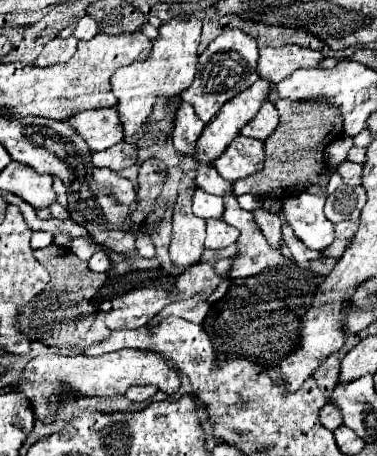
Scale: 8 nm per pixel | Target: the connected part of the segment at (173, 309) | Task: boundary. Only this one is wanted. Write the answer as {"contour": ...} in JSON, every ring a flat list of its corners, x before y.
{"contour":[[196,293,192,295,190,299,182,299,182,301,174,301,170,303,168,307,164,307,156,317,152,317,148,321,148,325,158,325,162,319,170,317,170,315,176,315,176,317,184,317,184,319,190,319,194,323,200,323,206,313,210,309,210,303,202,297,202,293]]}

